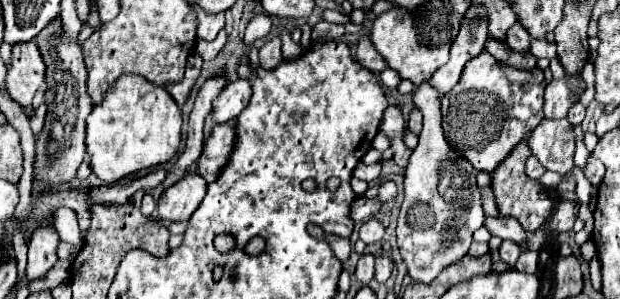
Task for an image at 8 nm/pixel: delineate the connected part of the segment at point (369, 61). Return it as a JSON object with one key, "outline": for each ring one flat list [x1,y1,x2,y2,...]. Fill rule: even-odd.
{"outline":[[363,37,363,39,359,41,359,45,357,45,357,61,359,61,365,69,375,71,375,73,381,73,381,71,387,67,385,59,381,59,381,55,375,51,375,47,373,47,373,43,371,43,369,37]]}

